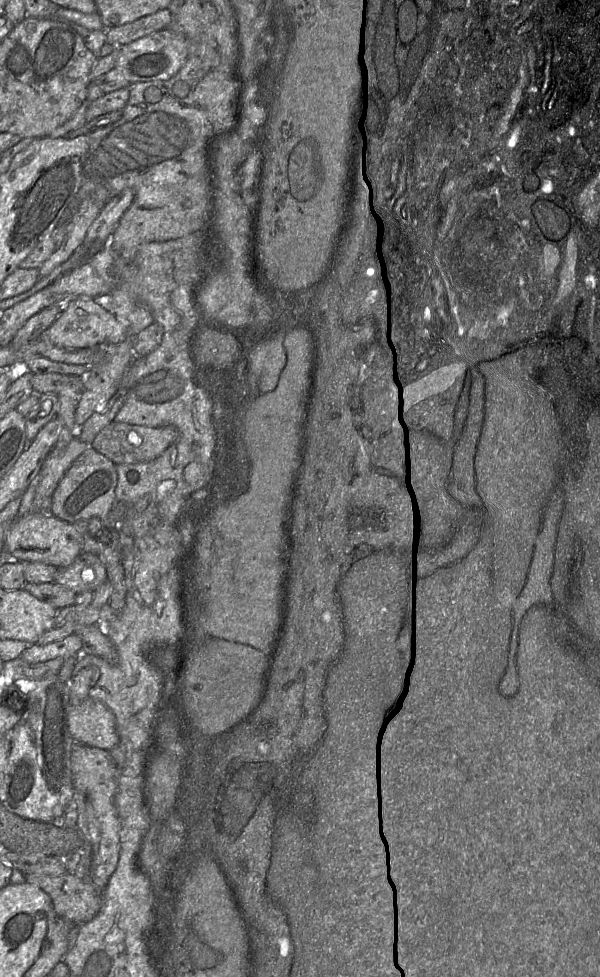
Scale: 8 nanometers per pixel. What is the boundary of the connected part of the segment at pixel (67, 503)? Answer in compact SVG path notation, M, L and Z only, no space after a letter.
M88 446L60 479L52 495L50 514L68 523L93 517L109 517L115 502L116 484L116 465Z

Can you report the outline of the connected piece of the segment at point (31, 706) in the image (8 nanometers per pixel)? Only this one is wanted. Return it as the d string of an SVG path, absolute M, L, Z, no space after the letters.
M76 665L74 667L74 670L72 672L72 675L69 679L69 681L62 681L58 678L58 676L50 676L48 678L45 678L43 680L40 680L39 682L36 682L36 688L34 689L34 691L30 692L28 694L28 711L27 711L27 721L29 722L29 725L31 727L31 730L33 732L33 741L35 743L36 746L36 750L37 750L37 754L38 754L38 763L41 767L42 773L47 781L47 783L49 784L50 788L59 796L60 799L60 803L63 809L63 813L60 817L57 817L55 820L53 820L51 823L58 826L58 827L62 827L62 828L75 828L77 825L77 817L78 817L78 812L77 812L77 808L76 808L76 804L74 802L74 796L76 793L79 794L83 794L81 792L78 792L72 783L72 768L71 768L71 753L72 753L72 748L73 748L73 744L74 744L74 740L70 734L69 731L69 726L68 726L68 712L69 712L69 704L72 703L74 705L79 704L81 701L87 699L89 697L89 691L91 690L91 688L96 684L98 678L99 678L99 669L97 667L94 666L88 666L85 667L81 670L76 669Z

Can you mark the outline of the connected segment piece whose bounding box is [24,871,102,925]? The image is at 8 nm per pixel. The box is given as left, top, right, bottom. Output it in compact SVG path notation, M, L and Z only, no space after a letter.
M90 871L89 878L80 878L70 873L55 877L37 874L24 876L28 883L37 886L50 897L57 915L64 920L74 923L74 925L82 925L90 922L100 910L102 892L99 892L90 880Z

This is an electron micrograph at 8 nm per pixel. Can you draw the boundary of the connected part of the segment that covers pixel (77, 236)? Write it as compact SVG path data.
M98 199L82 200L69 220L64 242L57 247L56 251L38 269L40 277L48 276L82 246L90 225L105 203L104 200Z

